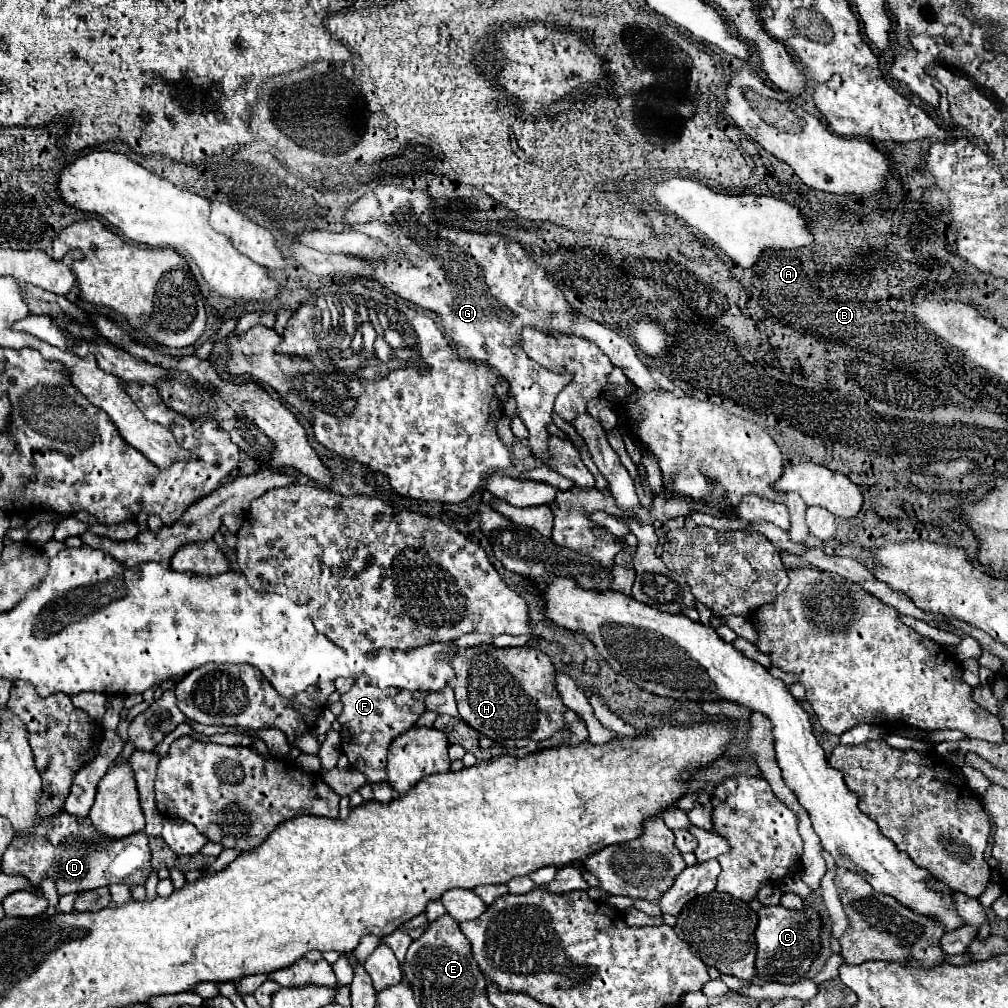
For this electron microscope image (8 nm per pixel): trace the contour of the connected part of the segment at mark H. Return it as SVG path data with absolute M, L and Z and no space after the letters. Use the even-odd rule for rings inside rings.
M490 644L460 648L454 654L454 680L448 684L456 694L458 712L462 714L464 722L470 724L480 734L492 738L494 742L506 748L524 748L530 742L548 740L556 732L564 730L564 704L556 690L556 668L552 666L550 658L534 648L496 648Z

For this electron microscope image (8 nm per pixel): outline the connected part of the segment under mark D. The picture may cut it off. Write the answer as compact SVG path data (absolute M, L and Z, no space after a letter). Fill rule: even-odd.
M54 814L54 818L38 818L38 834L30 842L22 842L14 838L2 856L2 872L6 874L20 874L32 882L34 892L42 896L40 884L44 878L50 878L56 884L56 890L60 896L64 894L74 894L74 892L84 892L84 890L94 890L100 886L110 886L110 884L144 884L152 872L150 864L150 848L148 848L148 836L146 834L132 834L132 838L118 838L118 842L106 842L102 834L94 834L94 826L90 826L90 818L82 818L78 822L76 818L70 818L70 814Z

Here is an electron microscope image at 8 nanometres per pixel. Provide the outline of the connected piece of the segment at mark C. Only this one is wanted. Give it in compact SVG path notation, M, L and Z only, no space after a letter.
M804 902L802 910L788 910L782 904L762 906L758 910L758 928L756 928L758 980L794 984L802 976L806 976L812 960L820 952L820 930L822 930L822 918L808 902Z

